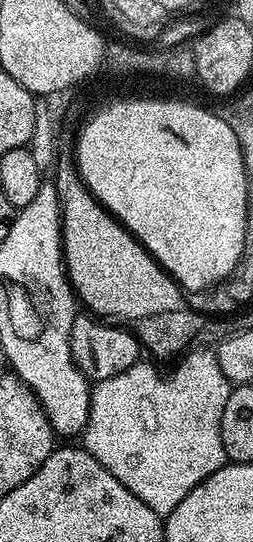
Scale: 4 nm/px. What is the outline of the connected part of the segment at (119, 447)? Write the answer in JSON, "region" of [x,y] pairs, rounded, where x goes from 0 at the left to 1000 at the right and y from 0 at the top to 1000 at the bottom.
{"region":[[[834,638],[775,640],[767,646],[743,648],[708,668],[711,672],[648,701],[640,690],[605,673],[553,668],[510,675],[510,683],[494,683],[447,697],[387,703],[360,720],[352,771],[320,799],[324,825],[340,827],[352,838],[368,838],[368,845],[383,845],[383,852],[399,852],[399,860],[415,860],[415,867],[431,867],[431,875],[447,875],[447,882],[462,882],[462,889],[478,889],[478,897],[494,897],[494,904],[542,911],[542,919],[557,919],[557,926],[573,926],[573,934],[589,934],[589,941],[605,941],[648,956],[715,928],[715,919],[731,919],[731,911],[747,911],[747,904],[763,904],[763,897],[779,897],[810,882],[826,882],[826,875],[842,875],[901,854],[889,823],[874,815],[874,756],[889,756],[889,742],[905,742],[905,727],[921,710],[909,701],[889,697],[889,690],[874,690],[854,644]]]}

